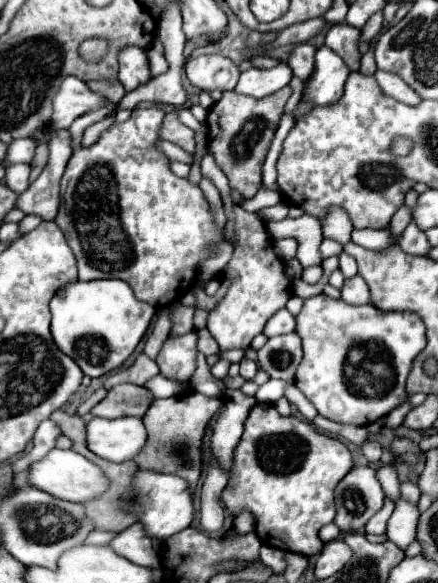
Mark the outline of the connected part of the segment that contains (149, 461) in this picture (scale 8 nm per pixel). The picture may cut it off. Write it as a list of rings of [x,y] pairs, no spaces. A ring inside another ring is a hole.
[[[190,392],[184,396],[172,396],[166,400],[154,400],[150,410],[142,416],[148,430],[146,446],[134,456],[138,468],[158,470],[162,474],[174,474],[188,482],[190,494],[194,494],[200,472],[202,472],[202,438],[210,418],[222,408],[222,398],[210,398],[200,392]]]

